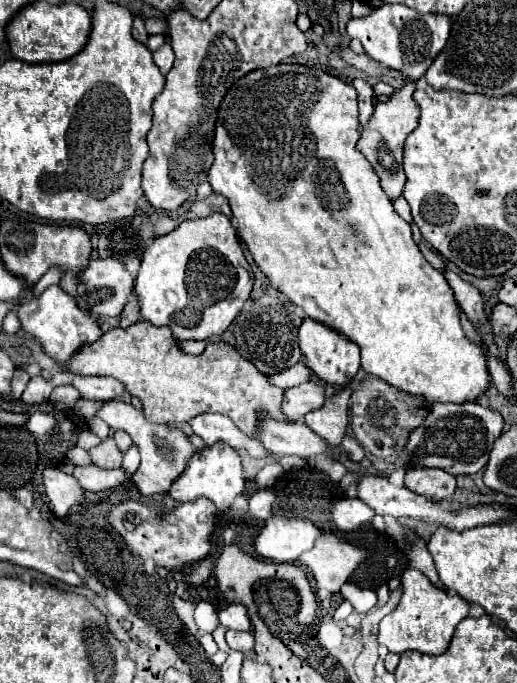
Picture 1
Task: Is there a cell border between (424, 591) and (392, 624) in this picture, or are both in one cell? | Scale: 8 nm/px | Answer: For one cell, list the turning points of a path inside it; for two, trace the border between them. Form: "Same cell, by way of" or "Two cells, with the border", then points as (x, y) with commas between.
Same cell, by way of (411, 608)

